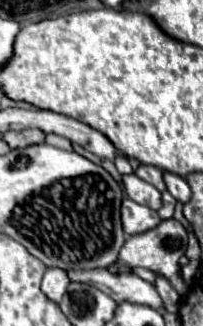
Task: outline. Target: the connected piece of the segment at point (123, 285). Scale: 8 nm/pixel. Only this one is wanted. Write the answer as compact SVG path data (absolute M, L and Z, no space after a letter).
M104 268L96 270L86 270L86 272L68 272L70 280L84 282L90 286L96 286L104 294L108 294L114 302L134 302L134 304L144 304L154 310L162 310L162 298L156 292L154 284L148 284L146 280L138 278L136 274L126 274L126 276L114 276L106 272Z

